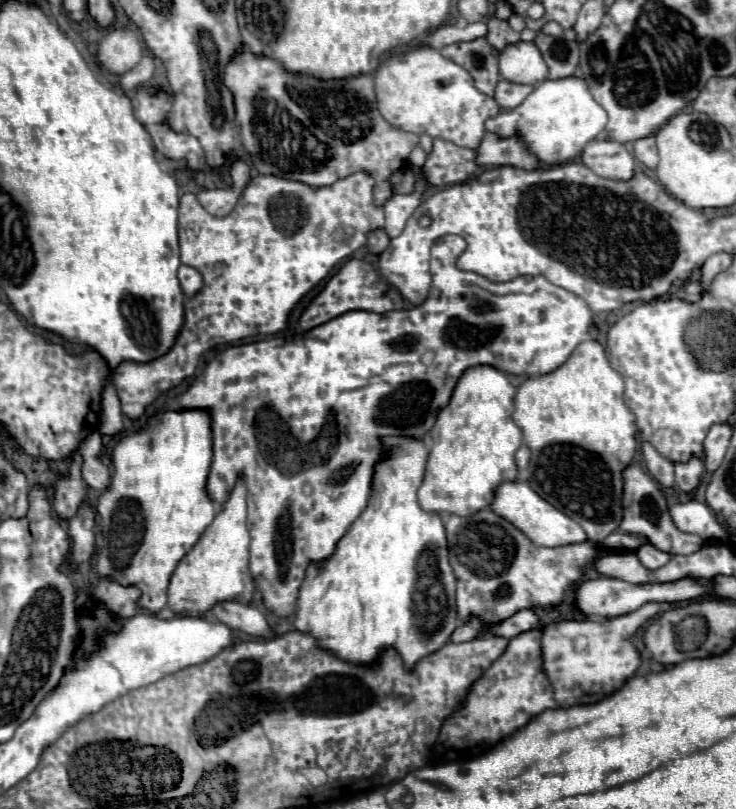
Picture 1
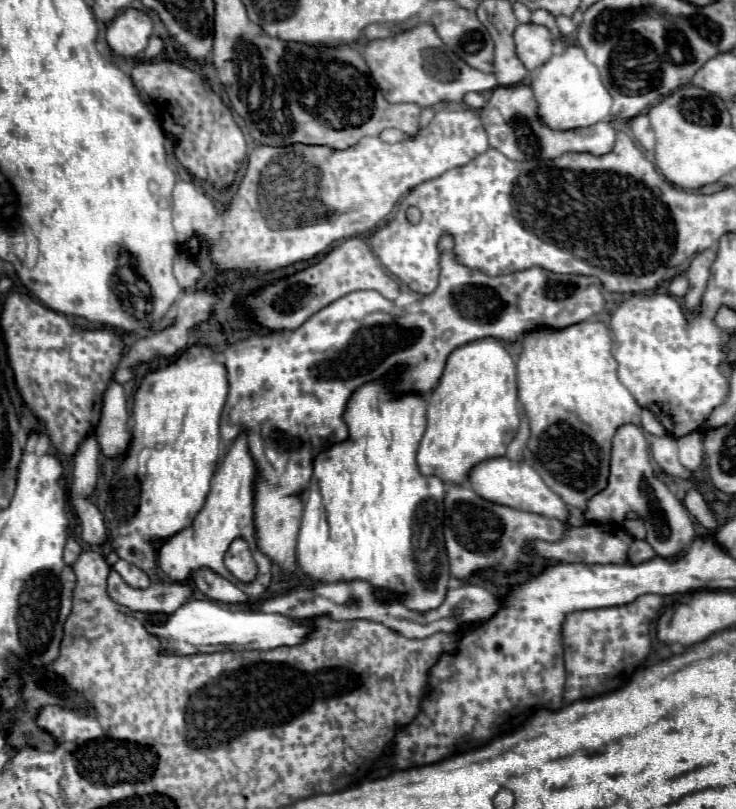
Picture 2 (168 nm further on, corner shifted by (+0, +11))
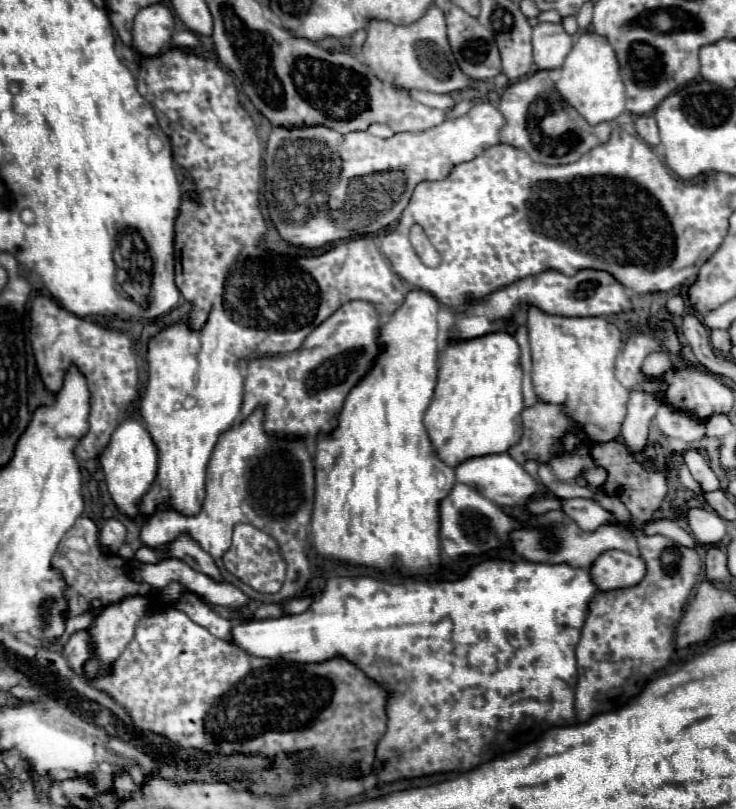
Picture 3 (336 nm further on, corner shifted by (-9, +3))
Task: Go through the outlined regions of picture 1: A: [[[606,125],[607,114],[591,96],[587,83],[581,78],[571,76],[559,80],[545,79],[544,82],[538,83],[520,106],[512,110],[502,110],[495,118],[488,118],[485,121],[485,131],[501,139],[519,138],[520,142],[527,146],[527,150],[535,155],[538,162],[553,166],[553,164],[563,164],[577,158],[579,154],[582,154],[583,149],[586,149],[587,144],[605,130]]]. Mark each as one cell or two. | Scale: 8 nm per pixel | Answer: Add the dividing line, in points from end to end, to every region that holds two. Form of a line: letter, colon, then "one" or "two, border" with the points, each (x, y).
A: one

